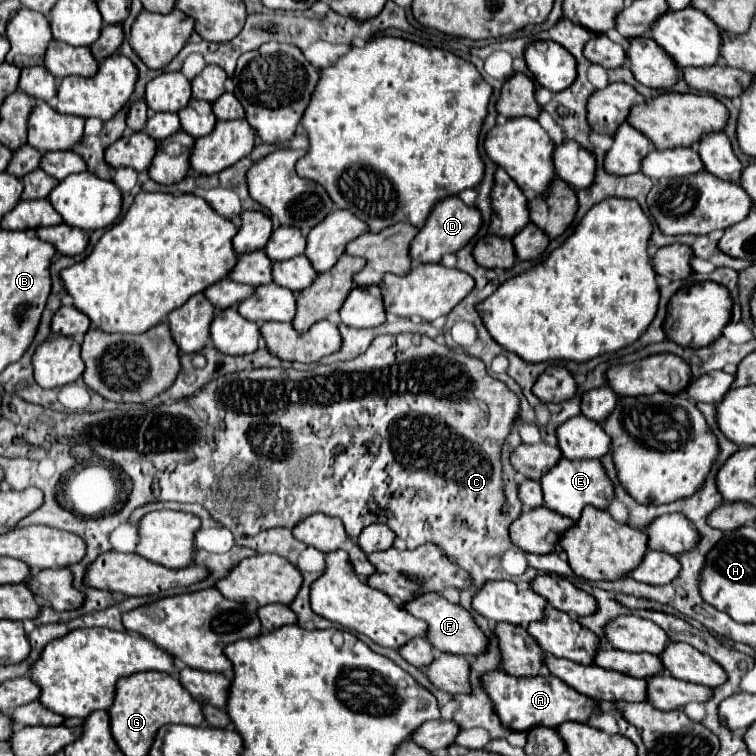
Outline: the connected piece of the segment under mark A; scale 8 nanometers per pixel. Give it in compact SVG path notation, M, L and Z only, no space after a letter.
M494 671L484 675L484 689L494 701L494 709L504 727L512 731L530 731L534 727L550 727L558 729L558 725L566 721L586 723L592 715L600 713L600 705L594 699L574 691L558 677L544 673L536 677L512 677L504 671Z

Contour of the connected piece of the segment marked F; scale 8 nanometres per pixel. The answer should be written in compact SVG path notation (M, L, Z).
M436 593L418 595L416 599L408 601L404 605L404 609L408 609L414 617L428 623L428 639L430 639L432 647L442 651L442 653L454 653L454 655L470 657L470 655L484 653L486 647L488 647L488 637L476 625L474 617L466 609L462 609L462 605L454 605L454 603L446 601L444 597L440 597Z

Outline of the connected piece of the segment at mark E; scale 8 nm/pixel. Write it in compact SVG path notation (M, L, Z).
M560 459L554 467L550 467L542 479L542 493L544 493L544 505L560 515L566 515L570 519L578 519L582 509L586 505L606 509L608 503L614 499L612 483L598 459Z

